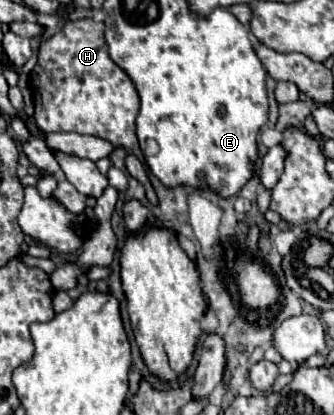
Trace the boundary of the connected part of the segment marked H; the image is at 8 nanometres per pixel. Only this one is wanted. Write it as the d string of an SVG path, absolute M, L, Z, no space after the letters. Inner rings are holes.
M94 19L68 21L38 49L36 67L30 71L34 93L34 119L44 133L76 131L108 139L116 147L132 149L136 139L134 119L140 97L132 79L110 59L104 41L104 23Z

